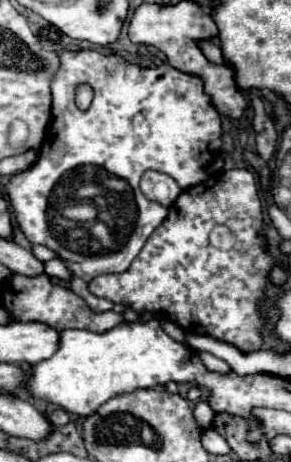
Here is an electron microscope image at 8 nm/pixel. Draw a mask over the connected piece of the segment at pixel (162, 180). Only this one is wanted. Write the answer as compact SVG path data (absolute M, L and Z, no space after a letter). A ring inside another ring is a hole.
M148 170L142 176L140 190L148 200L154 200L162 206L172 206L182 192L182 188L176 184L174 178L170 178L168 174L156 172L156 170Z

